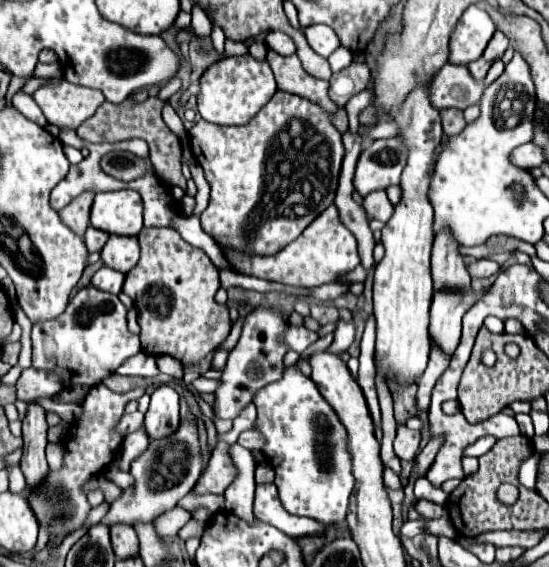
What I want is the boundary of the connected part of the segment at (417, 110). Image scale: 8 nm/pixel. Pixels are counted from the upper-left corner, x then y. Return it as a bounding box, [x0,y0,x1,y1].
[374,85,442,393]

